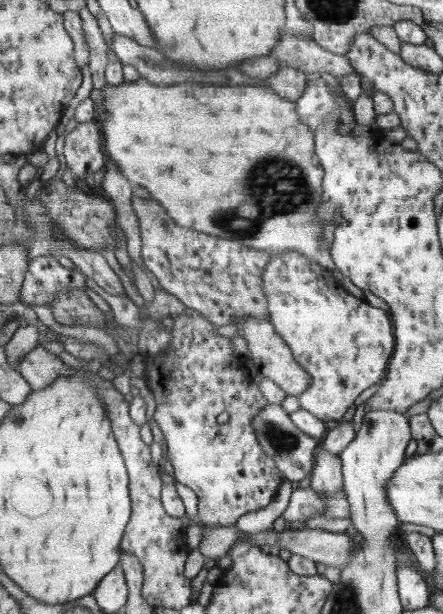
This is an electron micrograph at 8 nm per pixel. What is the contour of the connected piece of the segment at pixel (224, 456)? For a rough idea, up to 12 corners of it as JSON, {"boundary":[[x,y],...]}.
{"boundary":[[188,307],[145,355],[176,480],[211,527],[286,476],[270,401],[232,338]]}

